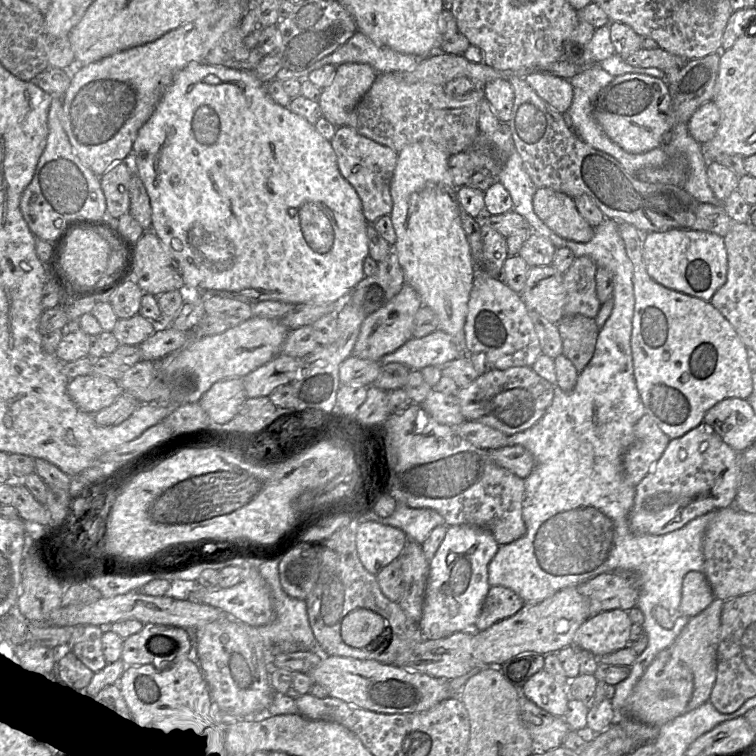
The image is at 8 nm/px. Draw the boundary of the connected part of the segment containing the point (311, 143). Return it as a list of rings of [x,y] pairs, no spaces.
[[[190,62],[176,72],[148,121],[139,129],[133,143],[133,168],[142,180],[152,210],[151,231],[167,249],[181,273],[187,293],[202,293],[233,298],[247,303],[279,300],[297,303],[341,303],[365,277],[363,262],[369,255],[366,220],[361,199],[354,187],[342,176],[336,153],[304,117],[283,107],[269,96],[265,83],[253,71]]]

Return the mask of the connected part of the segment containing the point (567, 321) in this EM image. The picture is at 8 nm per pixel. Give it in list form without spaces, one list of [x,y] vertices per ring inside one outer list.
[[[565,315],[557,327],[562,339],[563,354],[582,371],[593,357],[600,327],[595,318]]]

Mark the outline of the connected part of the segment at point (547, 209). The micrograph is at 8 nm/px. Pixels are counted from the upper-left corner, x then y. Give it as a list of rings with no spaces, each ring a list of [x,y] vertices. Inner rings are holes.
[[[537,188],[533,210],[552,231],[562,238],[586,243],[594,236],[594,228],[579,213],[574,199],[551,188]]]

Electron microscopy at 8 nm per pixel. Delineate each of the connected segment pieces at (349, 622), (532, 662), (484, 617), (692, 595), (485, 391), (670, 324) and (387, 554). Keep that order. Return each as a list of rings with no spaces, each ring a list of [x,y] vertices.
[[[357,608],[341,621],[340,635],[345,644],[353,648],[368,645],[384,629],[384,618],[376,612]]]
[[[534,651],[523,652],[496,667],[520,691],[532,675],[544,668],[544,656]]]
[[[501,585],[490,587],[474,629],[482,631],[508,618],[524,606],[522,598],[509,588]]]
[[[690,571],[683,579],[679,611],[690,618],[704,611],[715,599],[703,572]]]
[[[528,366],[505,370],[493,368],[470,385],[459,388],[456,396],[466,421],[479,422],[511,436],[532,427],[541,419],[553,400],[554,387],[555,384]]]
[[[618,221],[618,231],[624,241],[626,253],[633,264],[633,287],[635,295],[635,307],[632,323],[631,349],[634,367],[634,378],[639,396],[644,405],[644,411],[650,415],[661,430],[670,438],[678,438],[698,426],[704,421],[706,412],[719,401],[729,397],[747,399],[753,390],[752,372],[748,365],[747,346],[743,343],[732,324],[717,310],[710,301],[687,295],[685,293],[664,287],[653,280],[647,272],[643,255],[642,239],[643,233],[635,226],[625,221]]]
[[[360,521],[356,529],[356,551],[363,567],[376,576],[397,559],[408,538],[399,528],[375,521]]]

